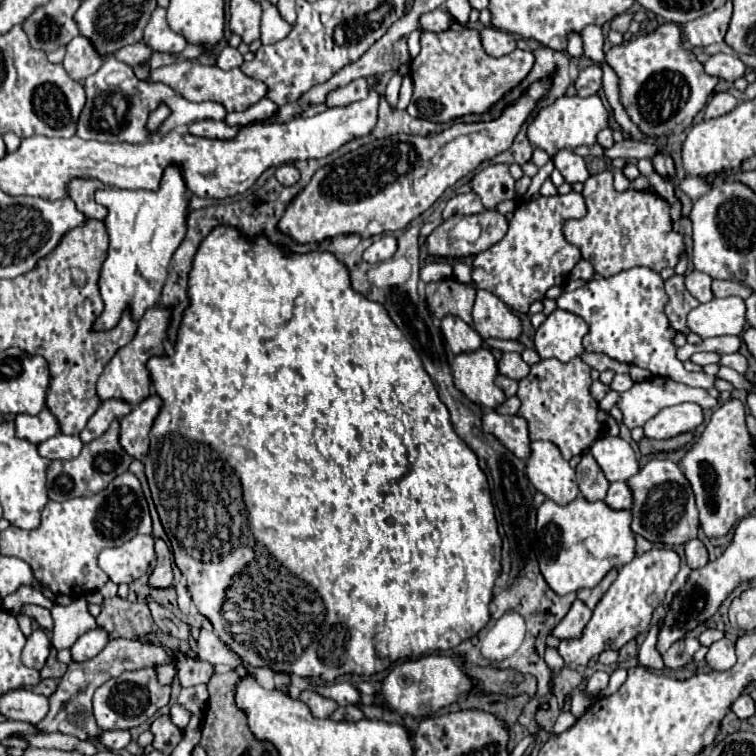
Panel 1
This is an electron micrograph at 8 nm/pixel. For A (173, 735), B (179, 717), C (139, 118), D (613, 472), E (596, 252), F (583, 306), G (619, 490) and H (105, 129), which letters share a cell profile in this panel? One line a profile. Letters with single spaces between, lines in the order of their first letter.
A
B
C H
D
E
F
G

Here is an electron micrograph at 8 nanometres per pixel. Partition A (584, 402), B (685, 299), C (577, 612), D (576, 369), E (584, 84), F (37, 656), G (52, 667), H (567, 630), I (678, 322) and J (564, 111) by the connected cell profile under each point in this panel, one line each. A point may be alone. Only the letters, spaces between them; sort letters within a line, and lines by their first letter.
A D
B I
C H
E
F
G
J

